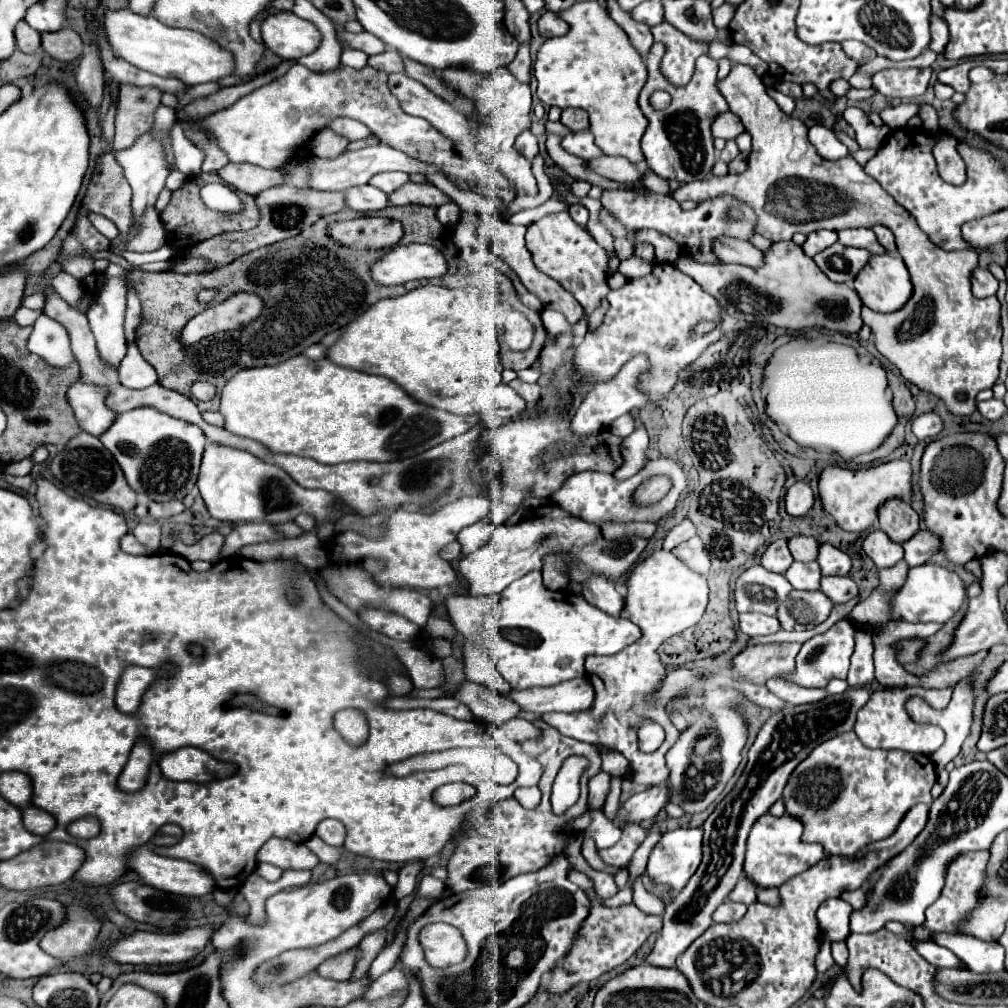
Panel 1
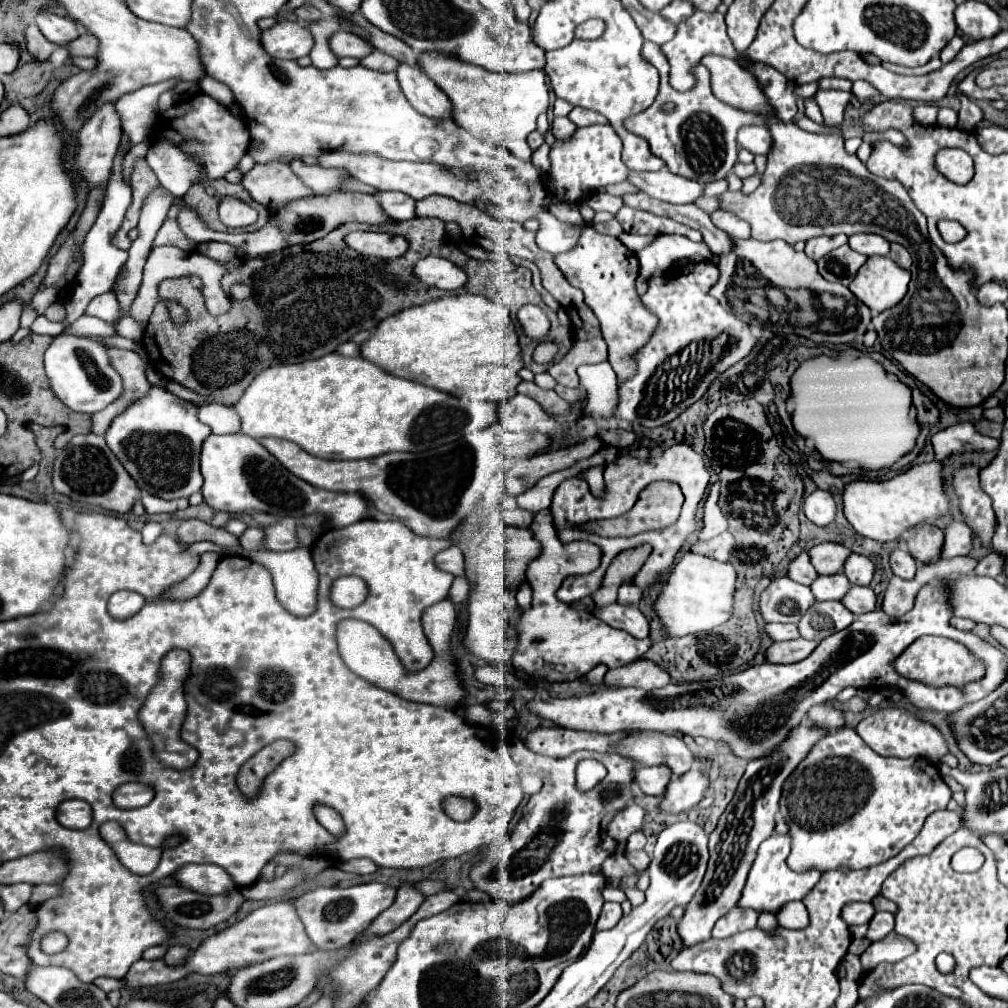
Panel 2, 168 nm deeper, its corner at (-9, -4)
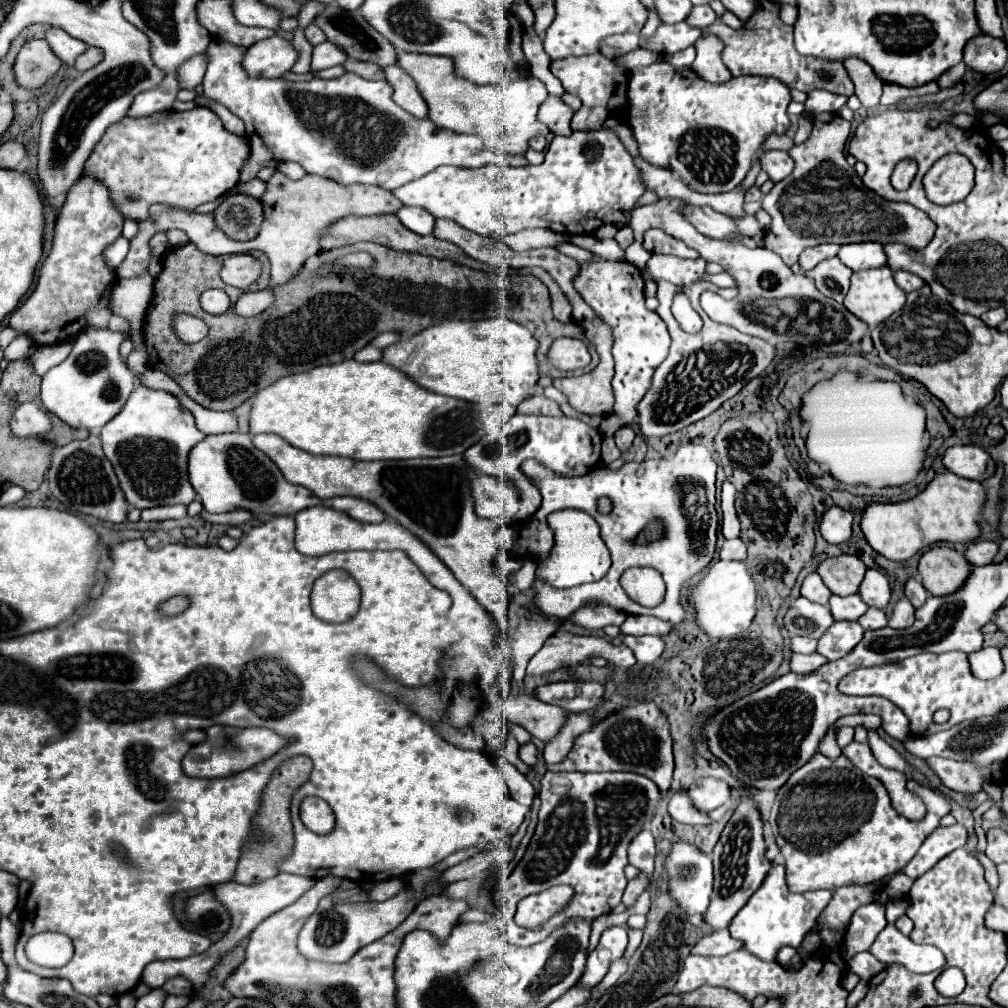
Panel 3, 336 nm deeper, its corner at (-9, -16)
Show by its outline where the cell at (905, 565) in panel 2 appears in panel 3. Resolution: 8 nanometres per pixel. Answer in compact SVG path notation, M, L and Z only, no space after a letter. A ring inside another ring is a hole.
M909 578L909 580L905 582L905 596L911 600L911 604L913 604L915 608L919 608L919 606L925 602L925 598L929 596L929 592L921 586L921 582L919 582L917 578Z

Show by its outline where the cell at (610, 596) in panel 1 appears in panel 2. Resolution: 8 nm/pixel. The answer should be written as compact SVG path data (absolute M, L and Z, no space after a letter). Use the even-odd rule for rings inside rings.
M611 604L607 608L601 608L597 614L603 622L607 622L613 628L625 630L635 638L647 638L649 636L649 622L647 618L633 606L621 606L621 604Z

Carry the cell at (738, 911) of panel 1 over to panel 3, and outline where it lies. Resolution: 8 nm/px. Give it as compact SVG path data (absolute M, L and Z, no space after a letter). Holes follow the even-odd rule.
M717 930L717 932L701 938L695 944L693 954L701 954L701 956L725 956L725 954L731 954L733 950L739 950L739 948L743 948L741 940L731 938L731 934L727 930Z

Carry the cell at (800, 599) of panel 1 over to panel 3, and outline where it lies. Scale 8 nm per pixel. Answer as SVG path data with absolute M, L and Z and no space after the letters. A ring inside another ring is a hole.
M835 622L831 624L825 634L817 642L817 652L827 660L837 660L861 640L863 628L857 622Z

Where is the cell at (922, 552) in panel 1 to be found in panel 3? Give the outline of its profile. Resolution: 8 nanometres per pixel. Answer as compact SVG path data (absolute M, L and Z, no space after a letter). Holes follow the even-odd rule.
M979 540L979 542L971 542L965 550L965 558L971 566L985 566L993 560L993 556L997 554L999 546L995 542L989 540Z

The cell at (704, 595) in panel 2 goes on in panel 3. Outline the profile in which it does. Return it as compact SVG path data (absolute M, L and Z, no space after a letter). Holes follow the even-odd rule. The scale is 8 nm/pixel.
M713 560L705 570L703 580L691 586L687 596L687 602L693 608L693 620L709 638L733 638L741 634L755 616L755 582L743 562Z

